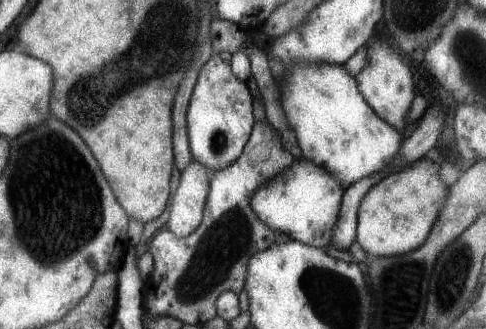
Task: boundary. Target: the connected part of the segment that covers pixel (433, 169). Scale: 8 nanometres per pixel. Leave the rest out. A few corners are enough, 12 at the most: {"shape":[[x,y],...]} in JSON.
{"shape":[[430,155],[357,208],[355,240],[399,257],[426,240],[448,189]]}

